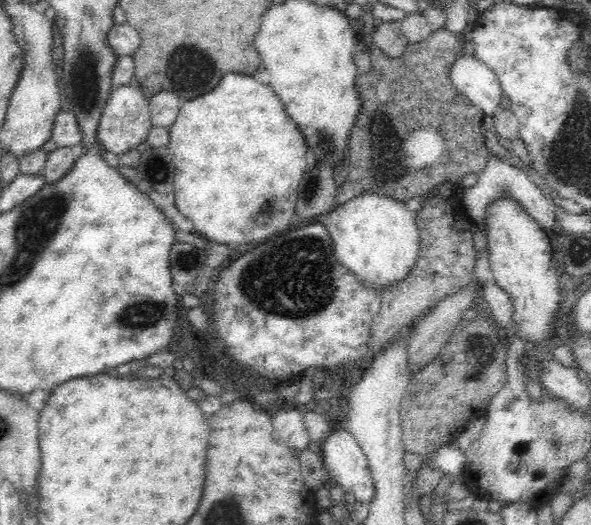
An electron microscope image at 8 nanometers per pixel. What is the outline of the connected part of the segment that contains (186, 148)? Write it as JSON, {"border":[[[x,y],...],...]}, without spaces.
{"border":[[[230,72],[214,90],[182,101],[177,119],[168,129],[172,167],[175,172],[178,168],[178,176],[173,178],[175,204],[178,212],[190,218],[208,240],[229,246],[234,242],[236,247],[270,240],[274,232],[290,228],[290,218],[296,212],[298,184],[308,166],[308,144],[268,84]]]}

